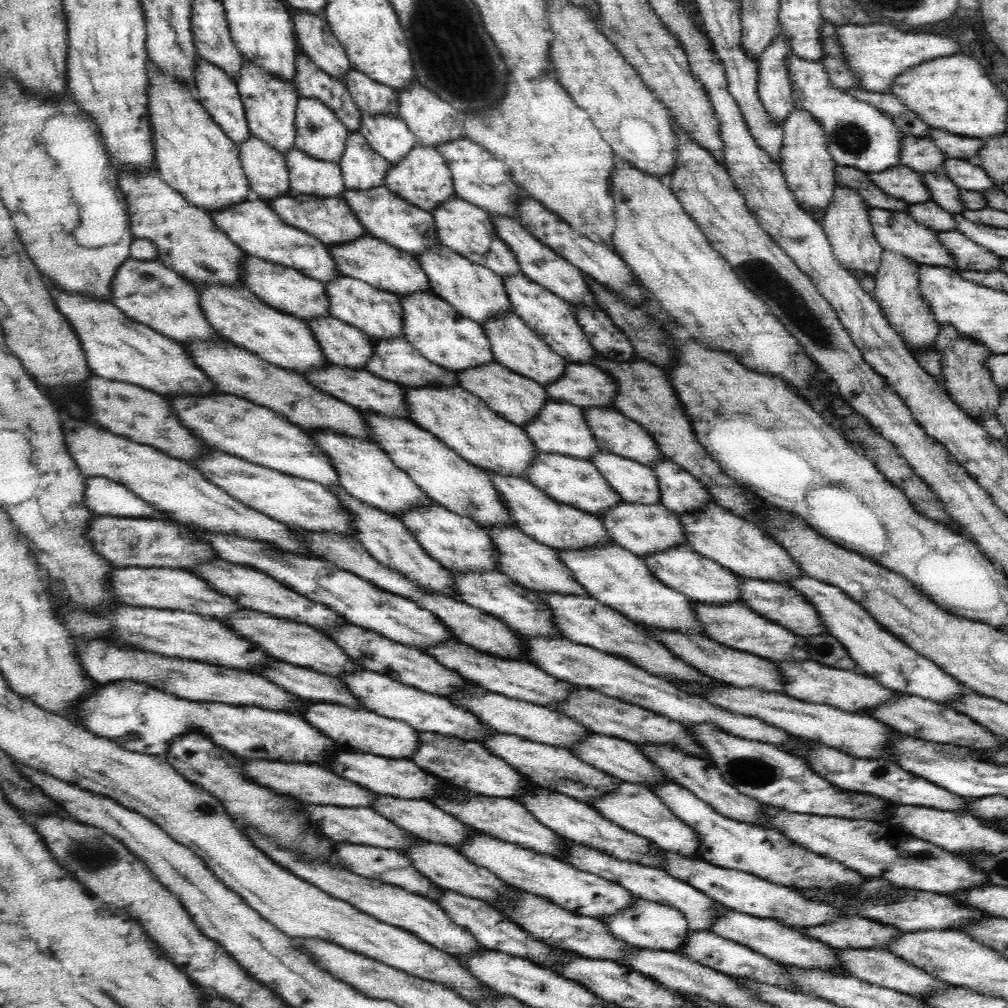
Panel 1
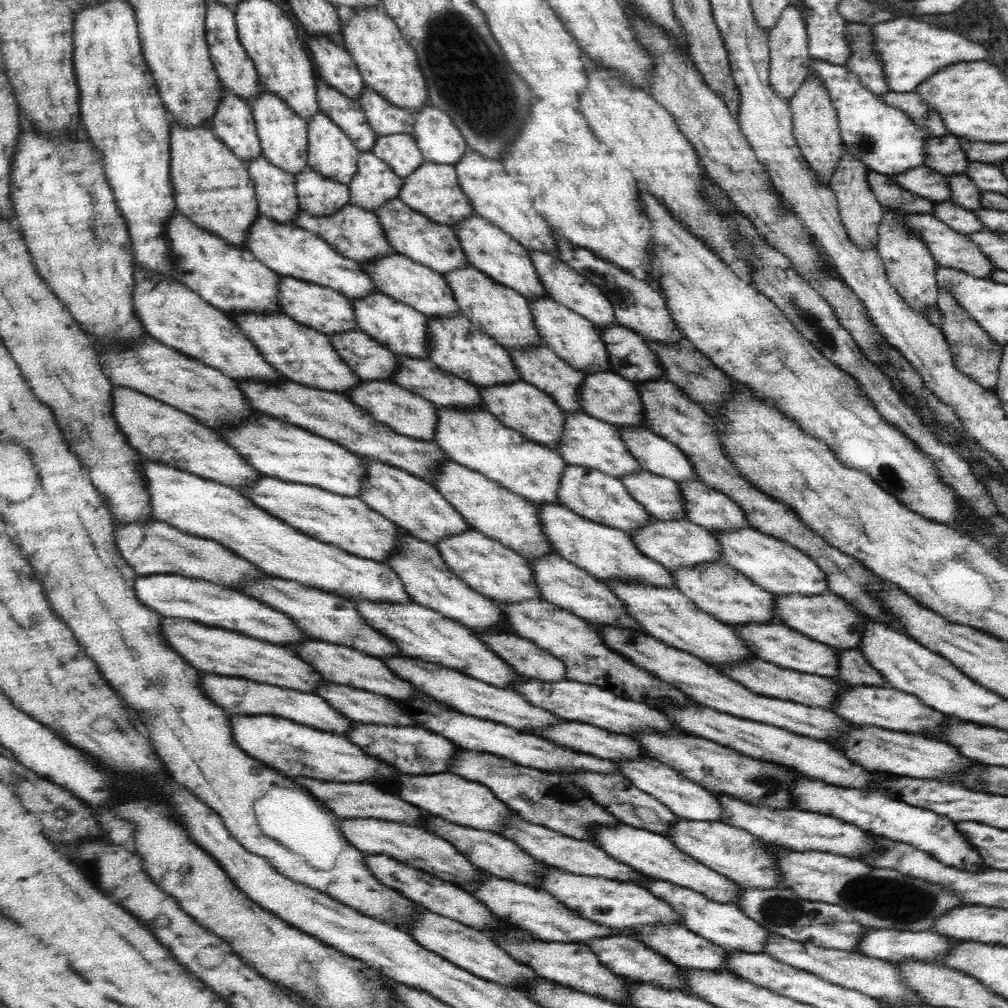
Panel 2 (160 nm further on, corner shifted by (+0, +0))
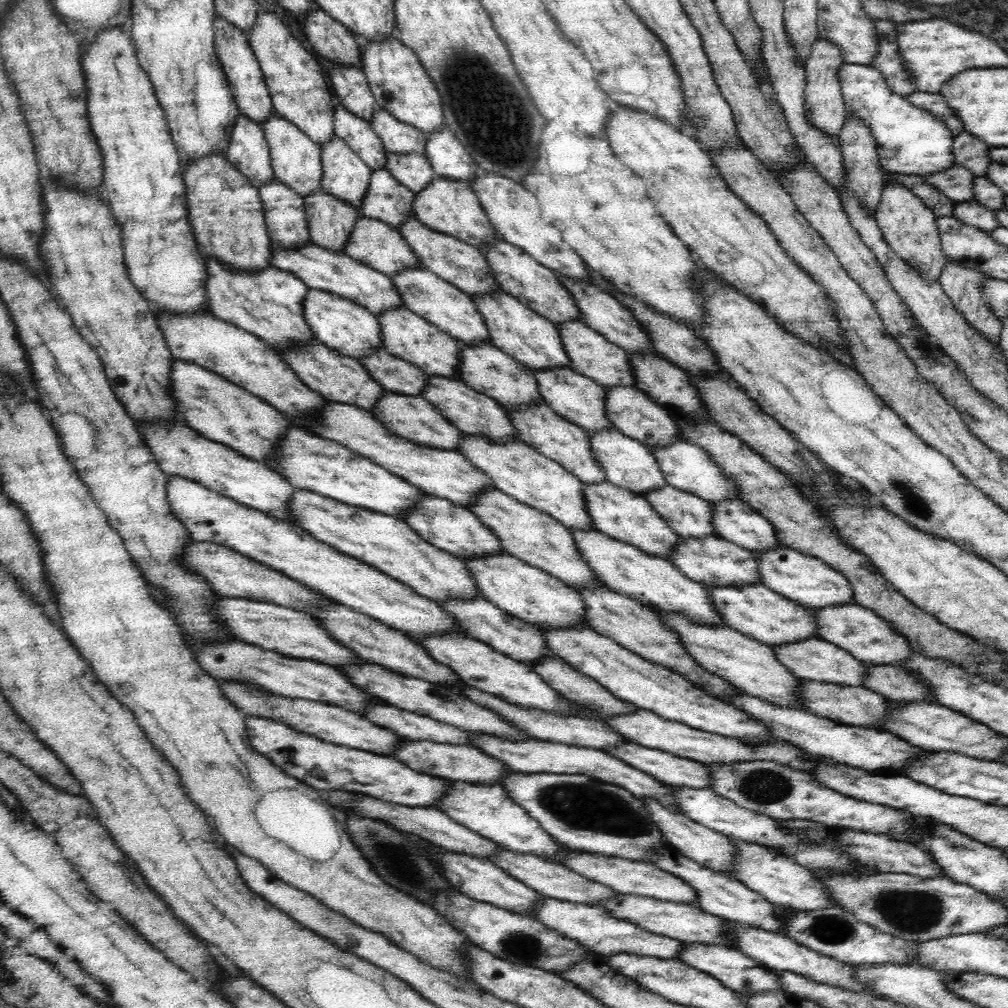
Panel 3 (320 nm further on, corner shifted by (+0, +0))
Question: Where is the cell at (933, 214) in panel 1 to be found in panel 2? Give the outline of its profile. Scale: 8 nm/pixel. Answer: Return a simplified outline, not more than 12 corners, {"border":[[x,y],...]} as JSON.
{"border":[[952,200],[936,204],[933,215],[965,235],[984,231],[974,210]]}

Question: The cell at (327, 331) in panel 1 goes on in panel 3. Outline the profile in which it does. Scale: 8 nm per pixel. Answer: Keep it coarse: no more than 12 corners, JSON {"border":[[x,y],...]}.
{"border":[[380,350],[361,362],[384,389],[423,396],[429,377]]}

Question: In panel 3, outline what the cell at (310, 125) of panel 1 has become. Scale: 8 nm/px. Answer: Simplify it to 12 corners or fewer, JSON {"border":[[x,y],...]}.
{"border":[[342,141],[321,146],[321,189],[358,216],[372,169]]}

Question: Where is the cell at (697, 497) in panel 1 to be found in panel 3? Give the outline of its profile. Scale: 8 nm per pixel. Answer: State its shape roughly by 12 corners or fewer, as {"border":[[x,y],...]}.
{"border":[[744,501],[712,507],[715,532],[756,554],[784,547]]}

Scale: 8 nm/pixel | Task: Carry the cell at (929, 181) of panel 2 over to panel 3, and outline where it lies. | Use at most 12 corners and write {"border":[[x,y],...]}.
{"border":[[954,164],[925,181],[950,200],[976,198],[971,170]]}

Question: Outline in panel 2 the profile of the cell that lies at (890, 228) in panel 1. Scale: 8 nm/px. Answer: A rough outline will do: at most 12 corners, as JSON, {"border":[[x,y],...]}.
{"border":[[908,215],[940,267],[991,279],[999,268],[935,215]]}

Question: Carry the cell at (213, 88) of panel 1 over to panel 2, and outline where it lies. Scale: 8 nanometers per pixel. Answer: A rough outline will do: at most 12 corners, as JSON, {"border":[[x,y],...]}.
{"border":[[226,90],[212,135],[244,163],[263,154],[251,105]]}

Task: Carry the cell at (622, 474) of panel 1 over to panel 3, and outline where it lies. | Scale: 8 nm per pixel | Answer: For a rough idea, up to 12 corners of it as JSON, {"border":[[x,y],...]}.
{"border":[[672,485],[644,497],[682,539],[718,536],[713,507]]}

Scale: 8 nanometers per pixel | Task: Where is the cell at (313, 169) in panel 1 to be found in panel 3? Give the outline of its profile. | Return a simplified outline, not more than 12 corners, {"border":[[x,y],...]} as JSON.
{"border":[[322,189],[304,197],[310,242],[345,254],[358,211]]}

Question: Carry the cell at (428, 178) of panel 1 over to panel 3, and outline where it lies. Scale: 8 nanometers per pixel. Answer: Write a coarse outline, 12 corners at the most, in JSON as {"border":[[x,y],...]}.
{"border":[[435,176],[415,195],[426,229],[480,250],[500,239],[468,183]]}

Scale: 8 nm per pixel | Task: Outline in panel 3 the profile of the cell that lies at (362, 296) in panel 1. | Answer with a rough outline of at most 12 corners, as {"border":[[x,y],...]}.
{"border":[[410,310],[379,316],[384,350],[461,381],[457,339]]}

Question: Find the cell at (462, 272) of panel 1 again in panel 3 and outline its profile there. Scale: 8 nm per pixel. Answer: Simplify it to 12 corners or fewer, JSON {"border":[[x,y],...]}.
{"border":[[472,297],[494,347],[536,371],[571,368],[559,328],[516,298]]}

